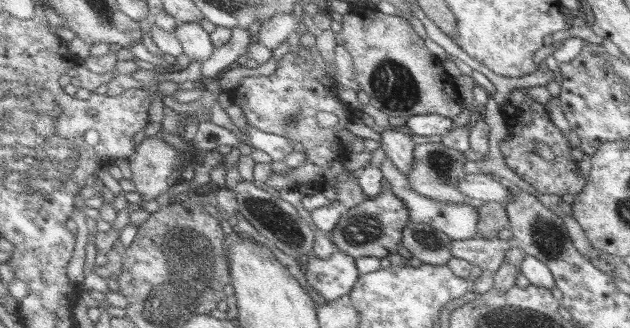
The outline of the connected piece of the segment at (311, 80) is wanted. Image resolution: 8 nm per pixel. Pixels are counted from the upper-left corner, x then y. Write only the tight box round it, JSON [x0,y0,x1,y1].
[228,44,367,210]

